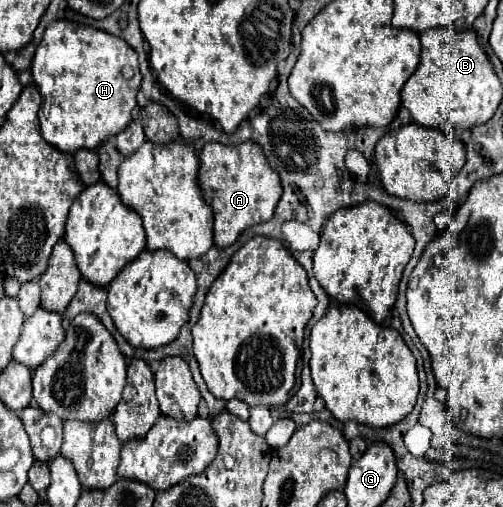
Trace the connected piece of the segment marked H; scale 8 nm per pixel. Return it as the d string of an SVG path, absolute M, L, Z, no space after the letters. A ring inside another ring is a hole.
M65 19L53 21L45 29L45 35L35 51L31 75L33 83L39 85L37 89L42 96L42 106L38 112L41 135L51 147L63 153L75 153L77 149L97 149L103 141L115 137L131 123L131 111L137 105L135 95L141 85L141 73L135 51L121 37Z

